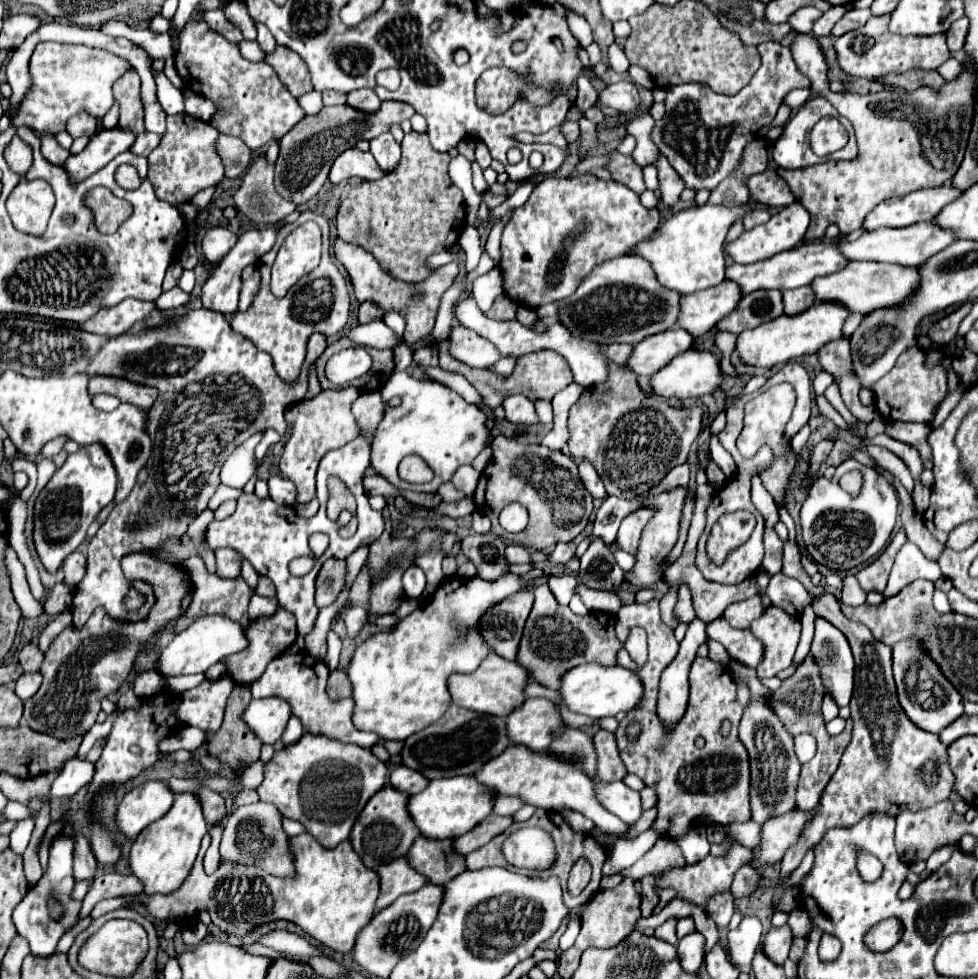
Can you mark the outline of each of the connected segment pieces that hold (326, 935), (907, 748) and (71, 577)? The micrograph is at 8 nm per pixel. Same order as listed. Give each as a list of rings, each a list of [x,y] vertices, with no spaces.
[[[302,833],[290,837],[288,843],[294,855],[296,871],[292,879],[274,877],[258,867],[230,863],[220,863],[216,873],[206,875],[202,867],[206,849],[210,847],[210,835],[206,835],[194,863],[194,873],[190,873],[186,885],[182,885],[178,893],[170,897],[138,895],[136,899],[140,899],[140,903],[154,919],[180,917],[180,909],[184,911],[186,919],[196,917],[200,911],[208,911],[212,923],[222,933],[234,937],[244,937],[258,925],[284,919],[302,927],[302,931],[316,939],[320,945],[330,947],[332,951],[350,953],[356,933],[374,917],[374,903],[378,899],[378,875],[366,869],[362,861],[358,861],[350,841],[344,841],[336,849],[324,849],[318,845],[318,841],[314,841],[314,837]]]
[[[792,541],[784,543],[782,573],[792,579],[798,579],[808,589],[808,593],[812,595],[812,609],[816,615],[826,617],[832,625],[846,633],[846,639],[852,647],[856,661],[854,695],[850,701],[854,721],[852,741],[846,753],[842,755],[836,773],[822,791],[812,819],[806,823],[798,841],[782,857],[782,875],[778,879],[778,885],[774,887],[772,901],[778,907],[798,907],[798,889],[786,889],[782,881],[790,871],[794,871],[802,863],[808,849],[812,849],[824,837],[826,829],[852,827],[862,817],[872,813],[884,813],[894,817],[894,809],[890,809],[892,805],[896,807],[896,811],[924,811],[950,797],[954,775],[950,773],[950,765],[946,761],[946,745],[938,741],[938,735],[922,733],[922,729],[910,725],[910,719],[906,717],[906,713],[902,713],[902,707],[898,705],[896,685],[892,679],[892,649],[888,645],[882,645],[880,641],[874,641],[872,633],[864,625],[846,619],[838,605],[838,599],[822,585],[814,585],[810,581],[810,575],[804,571],[800,563],[800,551]]]
[[[78,549],[74,551],[62,565],[64,571],[64,581],[68,585],[78,585],[78,581],[86,575],[86,551]]]

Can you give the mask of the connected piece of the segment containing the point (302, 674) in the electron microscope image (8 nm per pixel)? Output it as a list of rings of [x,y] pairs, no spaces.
[[[306,651],[300,653],[284,653],[282,657],[276,657],[266,673],[250,685],[252,697],[254,699],[264,699],[264,697],[280,697],[284,699],[292,715],[302,721],[304,731],[312,735],[324,735],[328,739],[340,741],[340,743],[350,743],[350,745],[360,745],[360,747],[372,747],[378,743],[378,737],[374,733],[360,733],[354,729],[350,721],[350,709],[352,709],[352,699],[340,699],[332,701],[326,693],[326,677],[328,677],[328,667],[324,665],[322,659],[310,657]]]

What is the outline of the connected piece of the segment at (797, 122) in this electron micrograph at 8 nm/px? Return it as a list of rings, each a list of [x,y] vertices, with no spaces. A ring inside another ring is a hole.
[[[822,97],[808,99],[808,101],[798,109],[798,113],[786,123],[782,135],[776,139],[774,149],[772,149],[772,161],[774,161],[778,167],[782,167],[782,169],[804,169],[804,167],[810,167],[810,165],[814,165],[814,163],[822,163],[822,161],[830,161],[830,159],[846,159],[846,161],[852,161],[852,159],[856,159],[856,157],[858,157],[858,147],[856,147],[852,123],[850,123],[848,119],[840,117],[840,113],[838,113],[826,99],[822,99]],[[826,115],[832,115],[832,117],[836,117],[836,119],[842,121],[842,125],[846,127],[846,131],[850,133],[850,141],[848,141],[848,145],[846,145],[844,149],[840,149],[840,151],[836,151],[836,153],[830,153],[830,155],[824,155],[824,157],[818,157],[818,155],[814,155],[814,151],[810,151],[810,131],[812,131],[814,123],[818,123],[818,121],[820,121],[822,117],[826,117]]]

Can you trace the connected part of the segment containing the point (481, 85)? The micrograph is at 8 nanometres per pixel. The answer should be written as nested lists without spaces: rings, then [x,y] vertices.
[[[490,69],[480,75],[476,81],[476,103],[490,115],[500,115],[508,111],[520,97],[532,105],[548,105],[554,101],[554,89],[540,89],[530,85],[522,75],[510,69]]]

